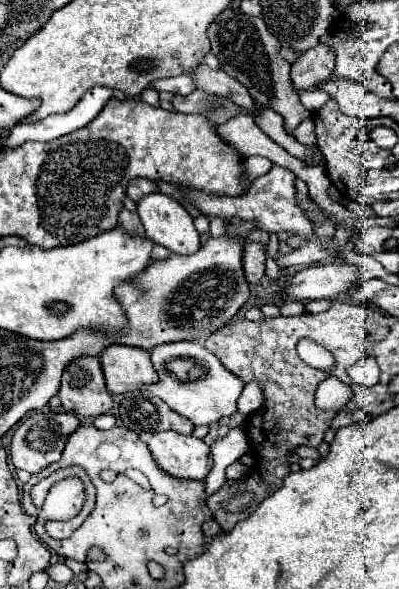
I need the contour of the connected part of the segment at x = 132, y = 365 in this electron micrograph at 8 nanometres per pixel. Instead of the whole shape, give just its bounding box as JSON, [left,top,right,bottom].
[101,345,159,393]

